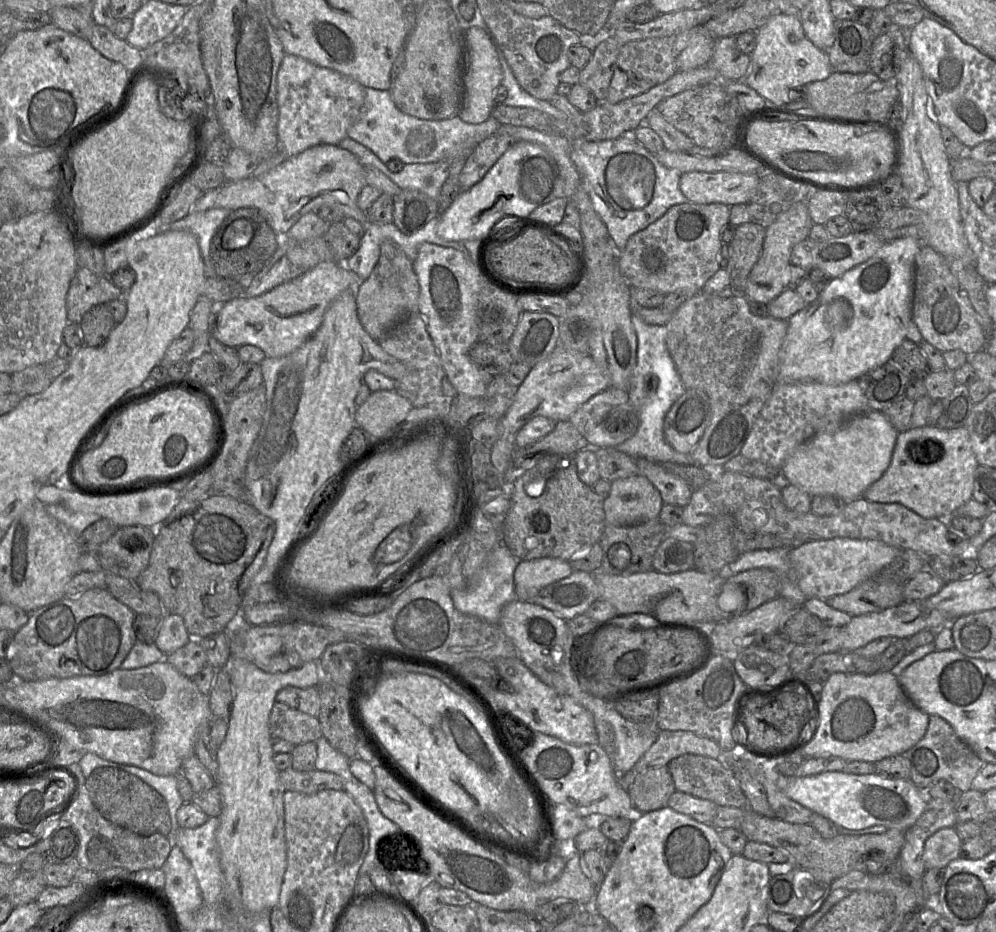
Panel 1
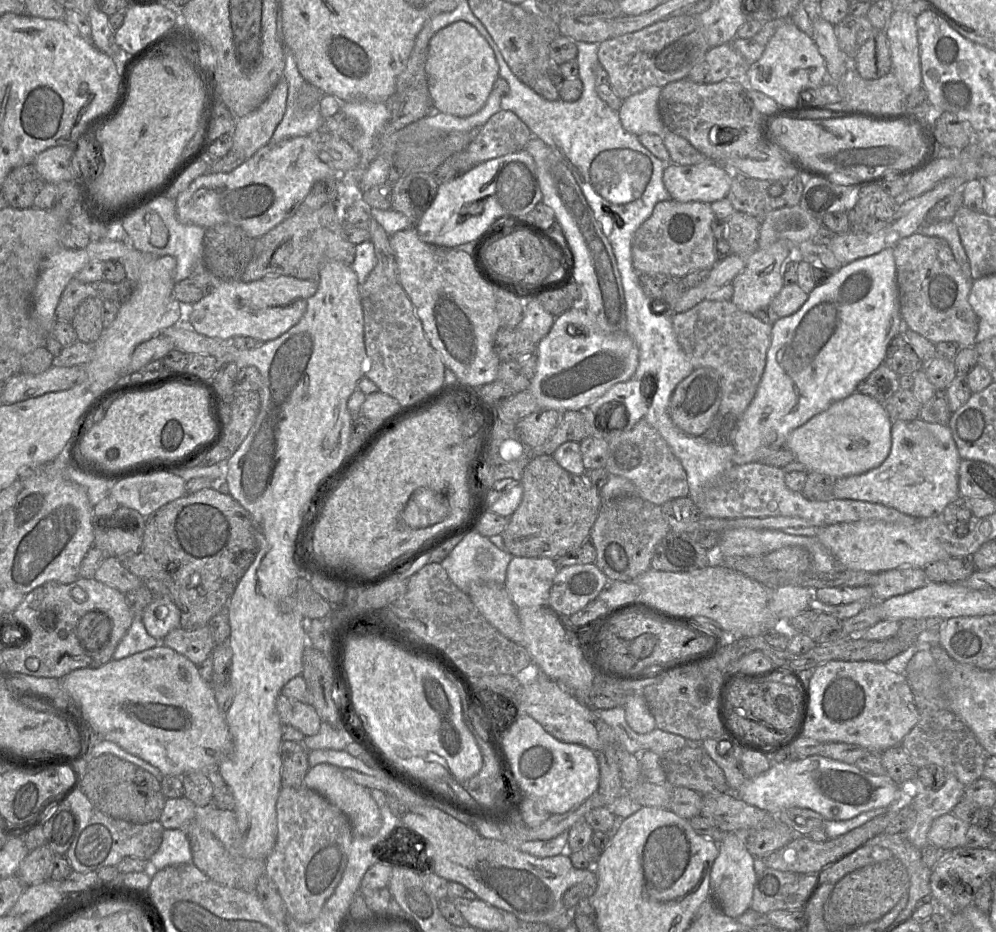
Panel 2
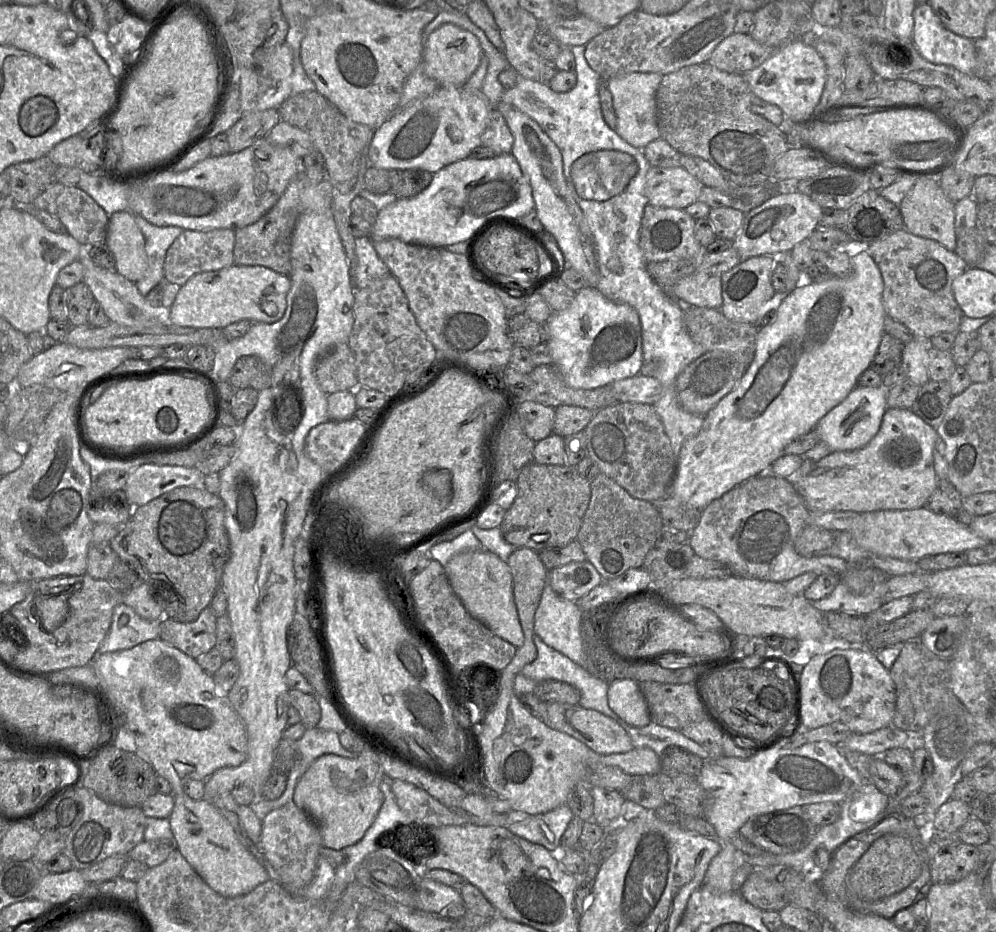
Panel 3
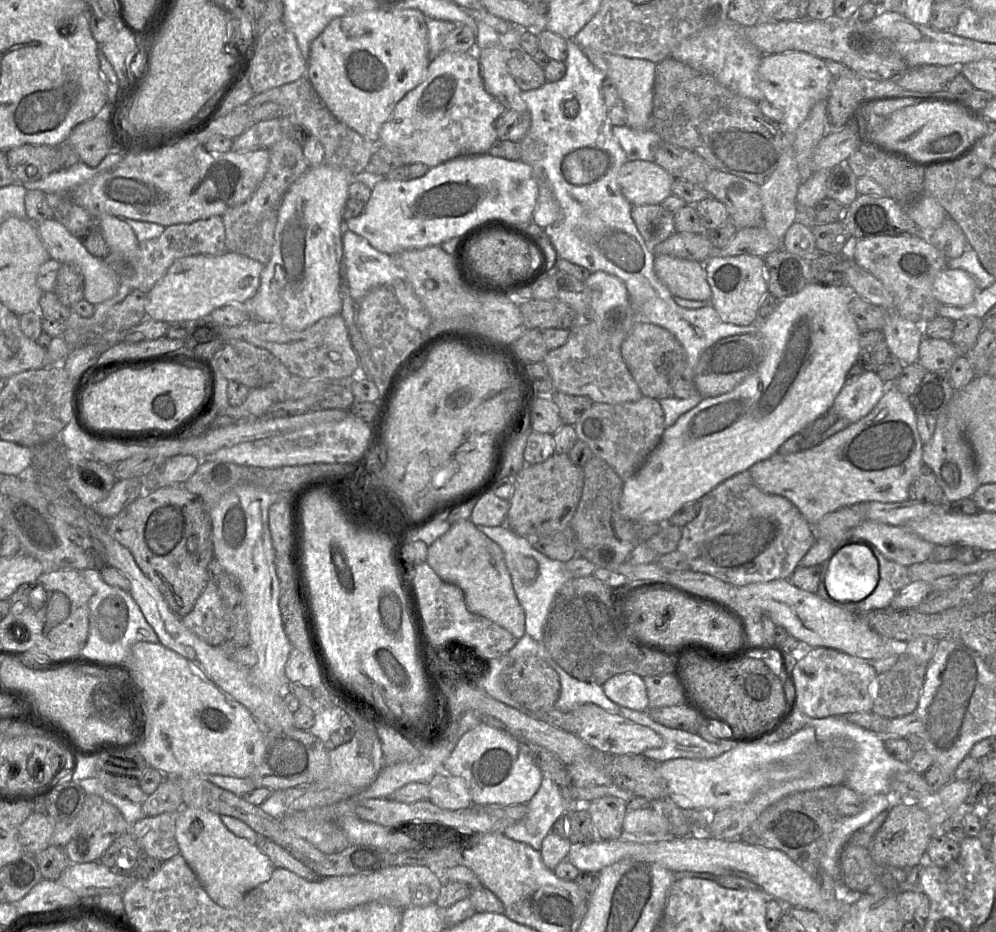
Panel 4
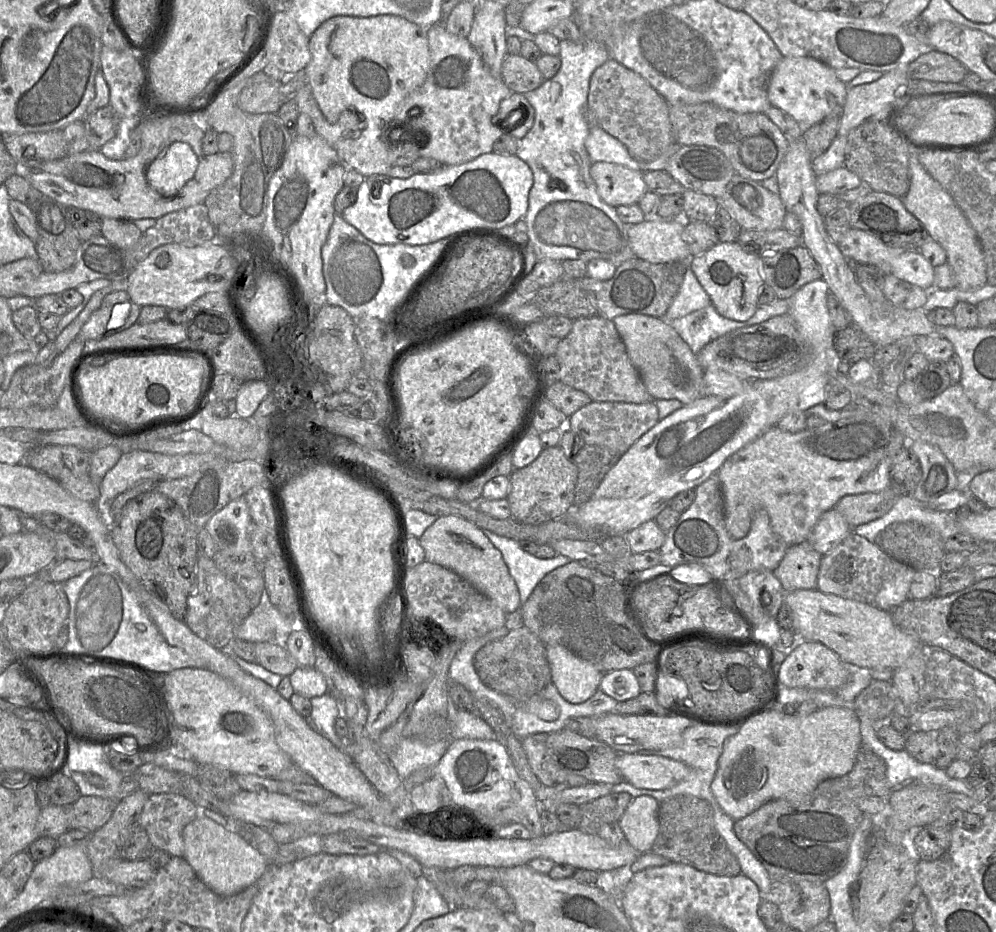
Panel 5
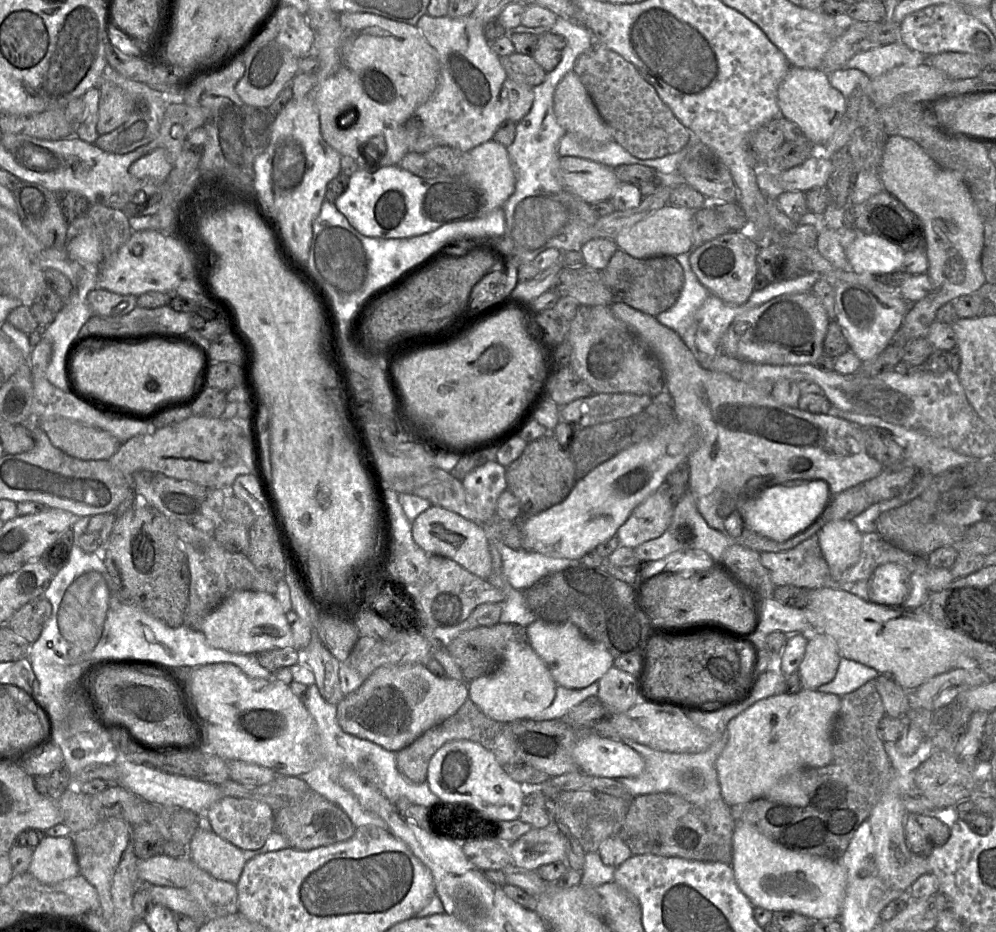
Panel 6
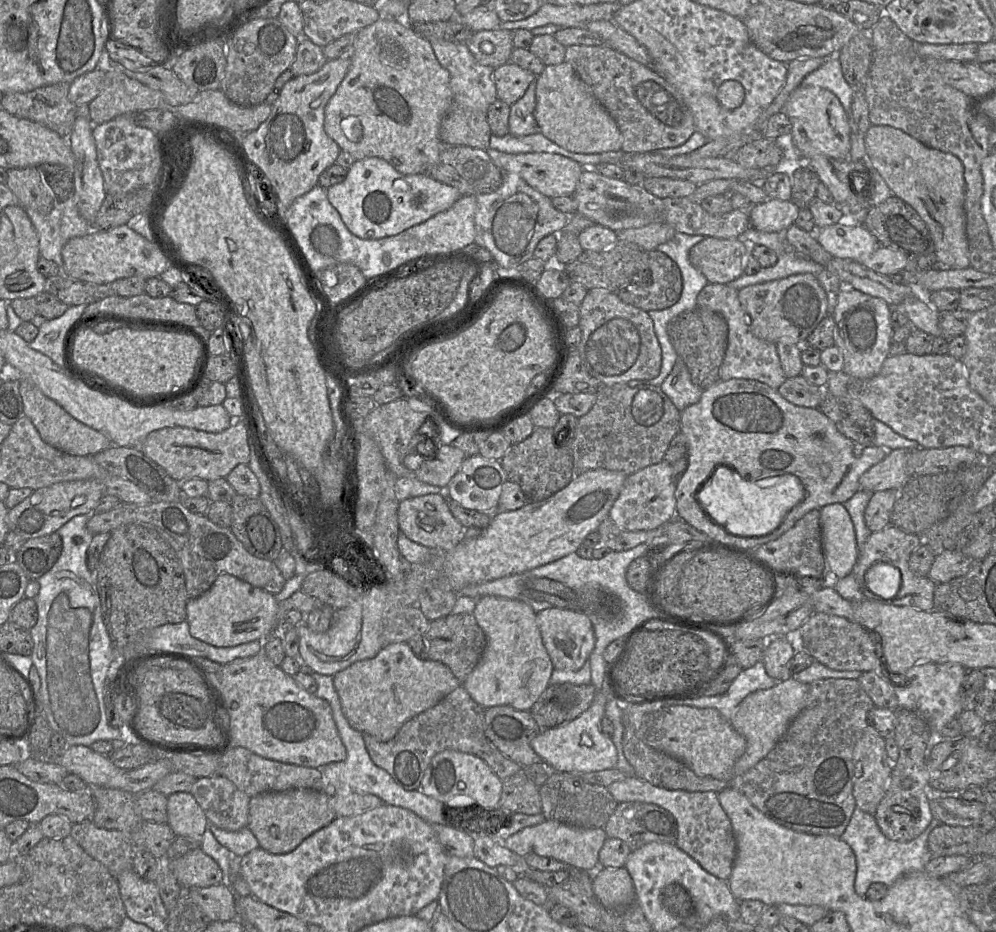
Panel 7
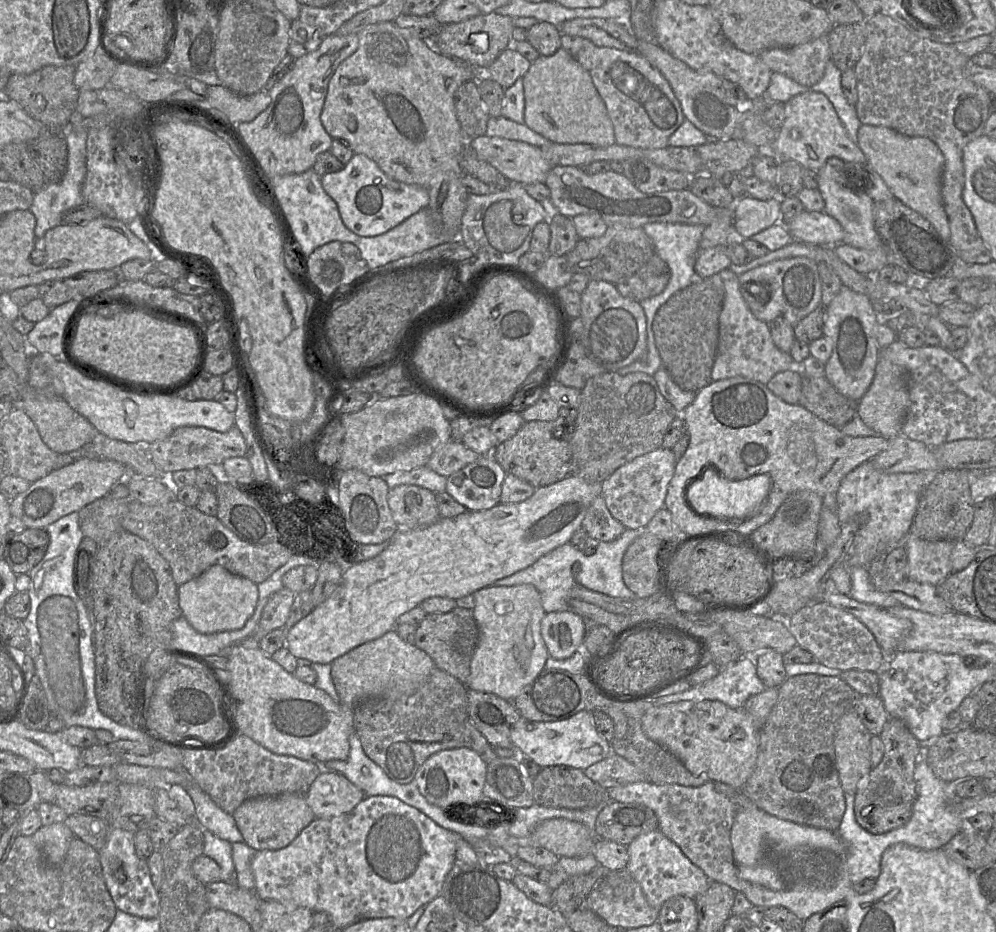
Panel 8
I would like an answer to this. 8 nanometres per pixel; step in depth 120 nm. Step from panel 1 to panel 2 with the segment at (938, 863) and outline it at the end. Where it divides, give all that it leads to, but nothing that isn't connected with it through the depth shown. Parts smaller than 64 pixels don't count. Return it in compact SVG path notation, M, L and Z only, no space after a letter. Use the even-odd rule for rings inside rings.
M952 812L944 814L933 821L928 833L928 843L947 850L964 846L969 826Z

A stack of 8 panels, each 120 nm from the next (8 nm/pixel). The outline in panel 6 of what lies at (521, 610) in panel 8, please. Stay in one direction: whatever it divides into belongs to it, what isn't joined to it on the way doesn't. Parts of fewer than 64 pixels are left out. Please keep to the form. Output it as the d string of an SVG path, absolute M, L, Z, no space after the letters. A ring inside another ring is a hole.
M529 641L509 643L498 667L490 674L467 684L469 699L489 718L502 723L533 719L549 707L556 695L557 684L546 663Z

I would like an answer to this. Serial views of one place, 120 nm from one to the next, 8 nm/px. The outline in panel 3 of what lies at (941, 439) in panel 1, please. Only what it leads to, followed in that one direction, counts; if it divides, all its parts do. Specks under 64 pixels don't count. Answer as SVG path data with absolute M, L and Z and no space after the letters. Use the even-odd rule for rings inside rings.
M887 408L885 411L879 431L874 438L864 447L853 451L834 451L830 452L827 456L821 460L814 462L811 470L805 476L801 476L798 479L794 478L794 473L788 477L788 480L795 488L797 493L801 496L803 502L807 506L810 513L812 512L826 512L826 511L853 511L858 513L866 513L872 511L881 510L909 510L926 507L928 500L934 493L938 485L938 476L934 468L934 448L939 435L936 428L928 425L920 417L913 413L911 409L901 408Z

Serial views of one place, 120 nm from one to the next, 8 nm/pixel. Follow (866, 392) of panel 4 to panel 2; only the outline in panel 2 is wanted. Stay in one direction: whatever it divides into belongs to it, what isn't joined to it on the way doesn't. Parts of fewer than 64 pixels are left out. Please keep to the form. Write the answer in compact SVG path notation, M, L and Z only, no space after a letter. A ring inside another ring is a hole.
M855 391L851 395L832 403L788 436L785 446L795 455L795 459L805 466L806 472L818 472L832 479L858 475L880 466L891 449L892 421L882 403Z

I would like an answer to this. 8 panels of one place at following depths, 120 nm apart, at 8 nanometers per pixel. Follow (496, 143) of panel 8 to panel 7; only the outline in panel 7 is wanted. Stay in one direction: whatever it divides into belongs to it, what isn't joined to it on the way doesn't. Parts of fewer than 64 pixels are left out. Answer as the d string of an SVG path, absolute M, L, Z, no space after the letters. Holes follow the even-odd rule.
M488 148L489 157L502 172L513 172L521 176L531 187L549 198L572 196L585 167L570 158L545 152L511 154Z

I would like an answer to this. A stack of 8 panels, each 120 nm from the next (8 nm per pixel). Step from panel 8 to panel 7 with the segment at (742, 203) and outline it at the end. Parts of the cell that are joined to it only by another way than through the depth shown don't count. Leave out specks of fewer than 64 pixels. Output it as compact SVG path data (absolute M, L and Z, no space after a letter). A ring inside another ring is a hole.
M770 199L765 203L752 204L748 216L754 229L765 233L781 233L794 225L799 210L791 201Z

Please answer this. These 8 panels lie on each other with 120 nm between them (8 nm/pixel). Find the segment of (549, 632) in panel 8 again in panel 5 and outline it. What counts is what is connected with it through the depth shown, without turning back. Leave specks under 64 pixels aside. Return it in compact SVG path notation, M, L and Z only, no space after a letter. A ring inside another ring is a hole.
M546 645L545 650L552 683L567 701L584 702L599 689L604 673L593 664L561 645Z

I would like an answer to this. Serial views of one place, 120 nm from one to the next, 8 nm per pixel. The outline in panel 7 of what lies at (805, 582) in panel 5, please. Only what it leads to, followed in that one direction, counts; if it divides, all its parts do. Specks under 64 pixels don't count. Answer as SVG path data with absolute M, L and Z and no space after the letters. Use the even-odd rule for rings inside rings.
M813 509L800 518L777 539L752 549L754 561L775 575L786 578L791 574L822 580L825 573L825 556L822 548L820 509Z

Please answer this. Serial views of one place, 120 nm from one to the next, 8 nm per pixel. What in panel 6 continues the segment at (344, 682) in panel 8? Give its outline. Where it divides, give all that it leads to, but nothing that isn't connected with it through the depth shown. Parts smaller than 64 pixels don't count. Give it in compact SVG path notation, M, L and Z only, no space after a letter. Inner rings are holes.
M424 664L381 666L356 691L345 695L338 703L337 720L346 733L397 753L424 732L454 715L468 698L468 687L465 682L437 676Z

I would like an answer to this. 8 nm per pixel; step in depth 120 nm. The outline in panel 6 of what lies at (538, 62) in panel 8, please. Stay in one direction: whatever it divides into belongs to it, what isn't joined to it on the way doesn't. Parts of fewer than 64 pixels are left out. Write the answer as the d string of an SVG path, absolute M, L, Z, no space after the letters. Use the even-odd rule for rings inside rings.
M574 71L568 72L558 83L553 97L554 113L566 134L575 135L587 146L600 147L614 140L611 127L599 114L590 94Z

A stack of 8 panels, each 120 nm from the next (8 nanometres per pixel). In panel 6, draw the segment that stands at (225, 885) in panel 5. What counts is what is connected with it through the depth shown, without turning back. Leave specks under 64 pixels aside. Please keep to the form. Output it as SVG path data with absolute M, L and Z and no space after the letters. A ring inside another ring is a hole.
M198 828L189 844L190 859L214 878L236 885L249 860L241 848L209 828Z

